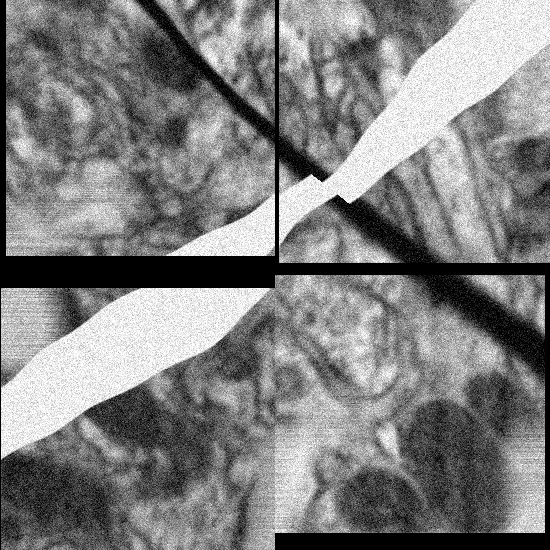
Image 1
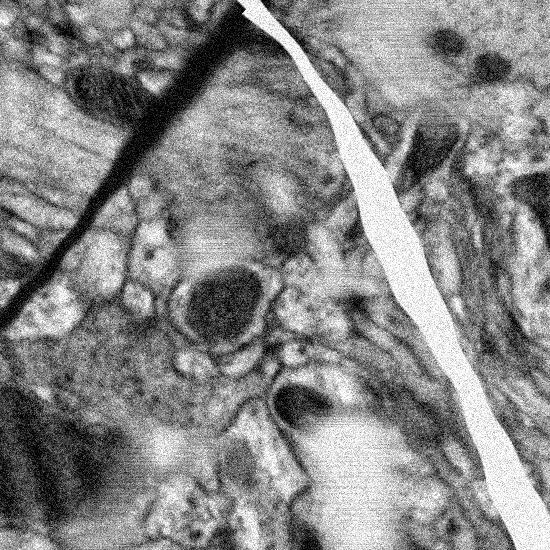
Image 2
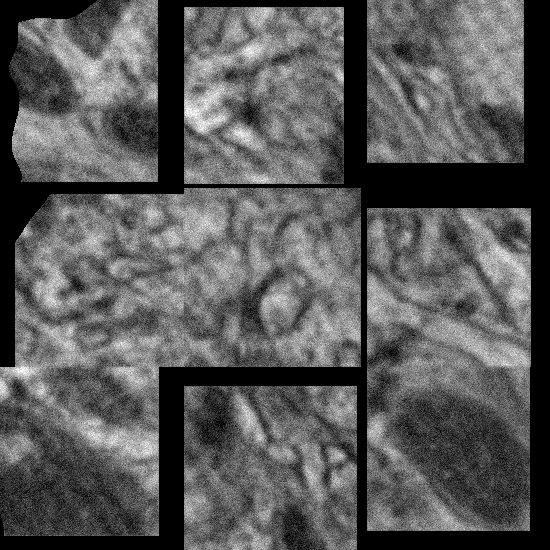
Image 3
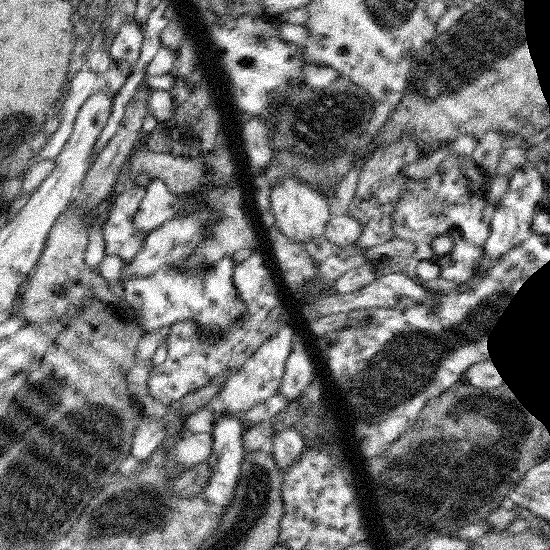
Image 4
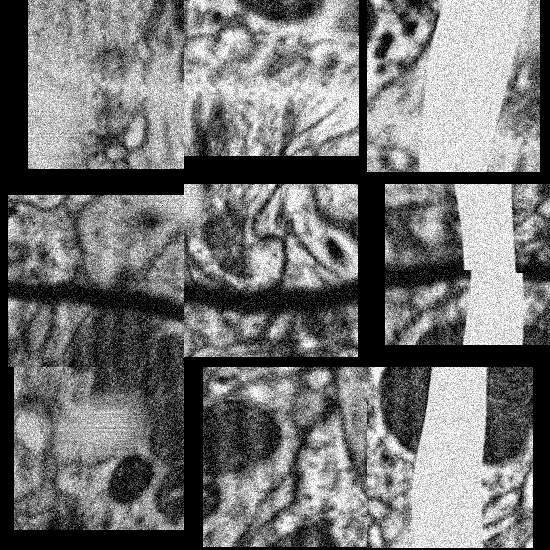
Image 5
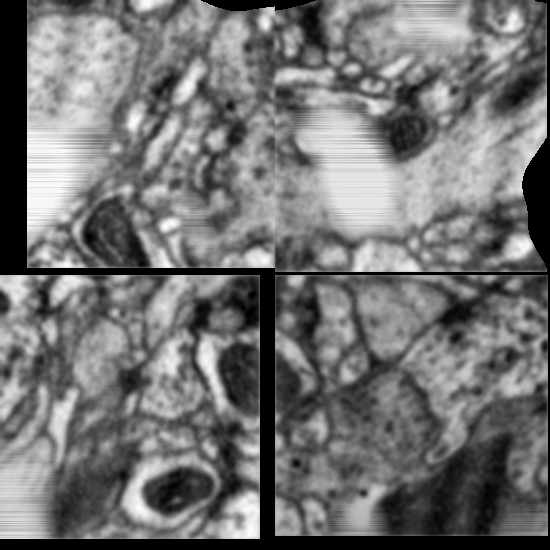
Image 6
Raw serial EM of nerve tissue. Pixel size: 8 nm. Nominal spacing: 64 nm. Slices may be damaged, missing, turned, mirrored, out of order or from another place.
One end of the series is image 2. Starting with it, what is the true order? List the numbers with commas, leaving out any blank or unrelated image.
2, 6, 3, 4, 1, 5

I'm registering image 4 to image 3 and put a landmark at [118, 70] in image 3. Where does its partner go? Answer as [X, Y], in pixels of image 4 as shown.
[361, 43]

